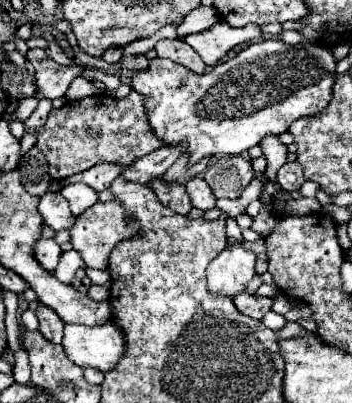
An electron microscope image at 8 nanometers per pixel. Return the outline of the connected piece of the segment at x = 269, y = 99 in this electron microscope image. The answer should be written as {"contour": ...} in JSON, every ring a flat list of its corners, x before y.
{"contour":[[268,38,250,44,238,56,228,62,216,64,210,72,198,76,176,64,172,60,156,58,150,62,148,70,136,72,132,78,132,88,146,96,146,110,152,130,164,144,186,142,186,152,190,154,190,164,200,162,204,156,216,154,242,154,248,148,262,142,264,136,278,136,288,130,288,126,298,118,310,118,320,114,330,98,336,80,336,58,330,48,322,44,284,44,282,40]]}

